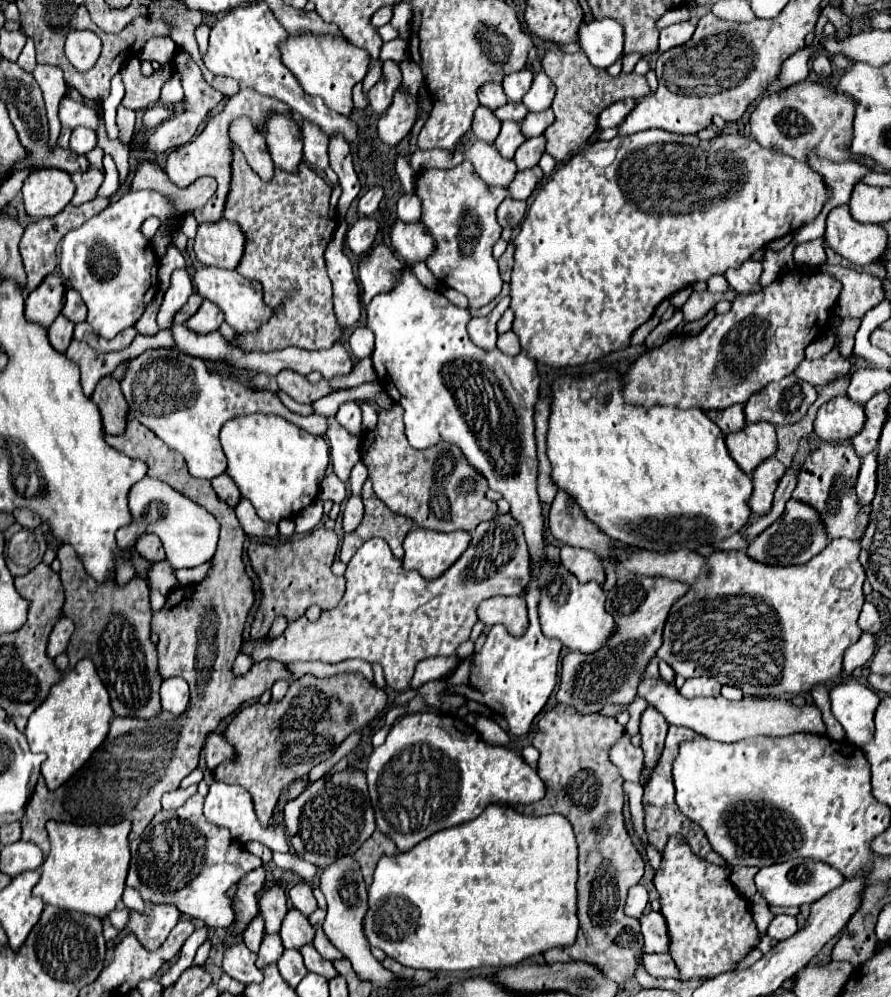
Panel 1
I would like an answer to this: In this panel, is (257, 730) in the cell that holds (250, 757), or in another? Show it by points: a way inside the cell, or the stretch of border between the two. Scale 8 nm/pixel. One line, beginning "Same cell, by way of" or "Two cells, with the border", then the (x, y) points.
Same cell, by way of (250, 756)

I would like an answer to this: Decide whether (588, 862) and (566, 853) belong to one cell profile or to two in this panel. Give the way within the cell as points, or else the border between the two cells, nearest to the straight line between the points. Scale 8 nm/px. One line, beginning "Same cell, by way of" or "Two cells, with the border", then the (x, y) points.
Two cells, with the border (517, 811), (526, 816), (543, 816), (558, 813), (565, 816), (573, 825), (576, 838), (578, 839), (577, 915), (580, 923), (575, 941)

